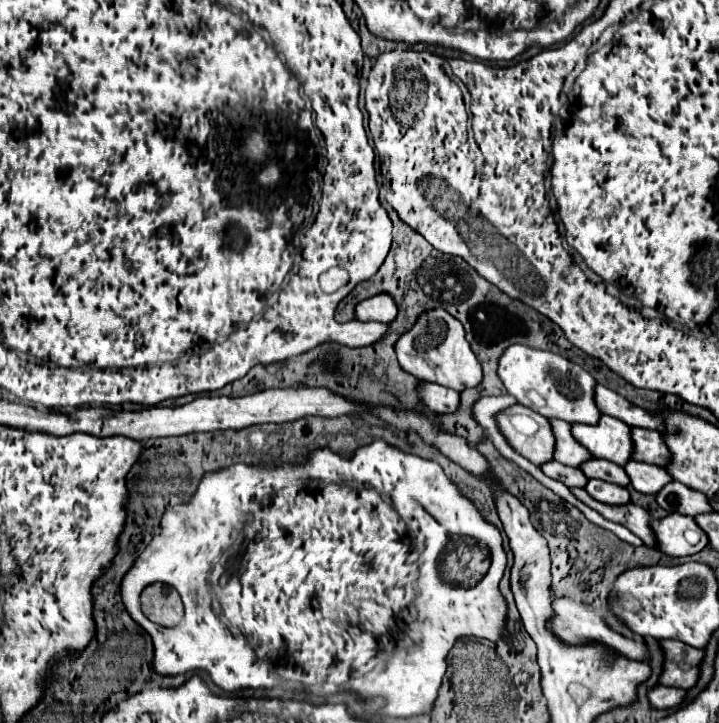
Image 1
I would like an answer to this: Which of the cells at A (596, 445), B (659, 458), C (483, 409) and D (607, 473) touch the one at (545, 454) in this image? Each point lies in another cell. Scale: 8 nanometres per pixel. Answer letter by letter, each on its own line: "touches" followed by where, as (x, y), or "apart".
A: apart
B: apart
C: touches (507, 439)
D: apart

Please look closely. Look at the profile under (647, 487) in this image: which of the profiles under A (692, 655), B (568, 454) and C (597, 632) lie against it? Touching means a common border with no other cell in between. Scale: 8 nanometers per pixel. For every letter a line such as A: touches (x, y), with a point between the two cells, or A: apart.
A: apart
B: apart
C: apart

